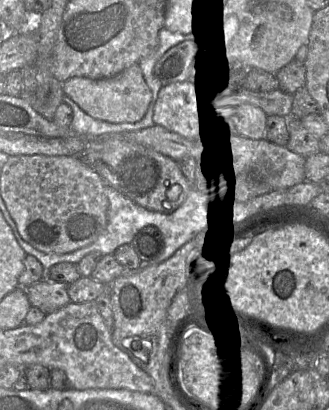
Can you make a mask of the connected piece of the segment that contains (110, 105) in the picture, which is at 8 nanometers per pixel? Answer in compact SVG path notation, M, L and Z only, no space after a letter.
M137 64L110 78L73 77L63 83L63 91L87 114L95 119L111 123L140 121L145 116L152 100L152 93Z

